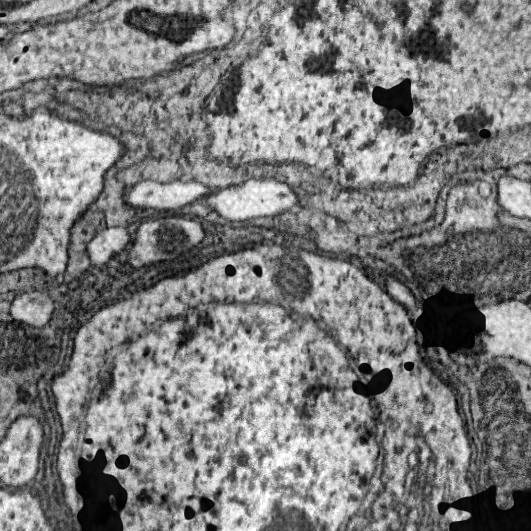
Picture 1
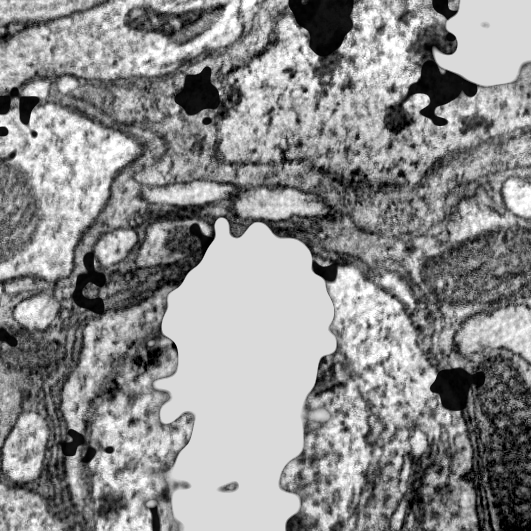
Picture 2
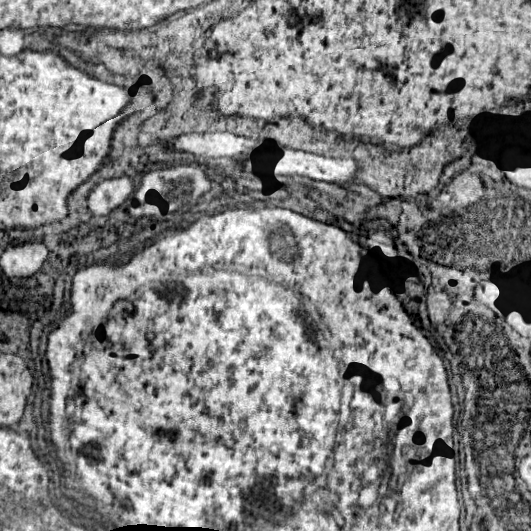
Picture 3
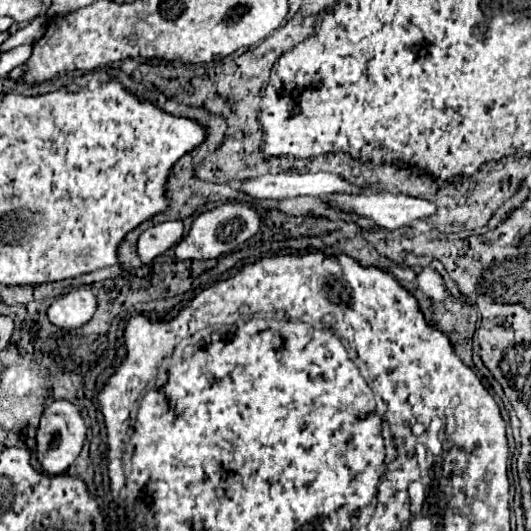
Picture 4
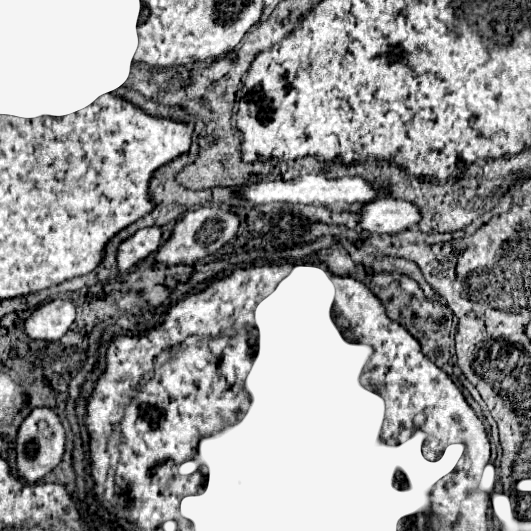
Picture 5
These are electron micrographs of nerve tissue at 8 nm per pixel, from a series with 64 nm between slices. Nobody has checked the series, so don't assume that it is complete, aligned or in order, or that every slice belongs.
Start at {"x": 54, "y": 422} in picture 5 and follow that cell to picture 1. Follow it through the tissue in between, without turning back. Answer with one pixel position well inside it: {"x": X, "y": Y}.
{"x": 17, "y": 462}

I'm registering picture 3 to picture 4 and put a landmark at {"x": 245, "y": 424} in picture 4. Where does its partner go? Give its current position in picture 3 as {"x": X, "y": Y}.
{"x": 197, "y": 382}

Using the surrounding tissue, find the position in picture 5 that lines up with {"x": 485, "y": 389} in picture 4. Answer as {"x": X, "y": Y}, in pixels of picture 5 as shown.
{"x": 459, "y": 392}

